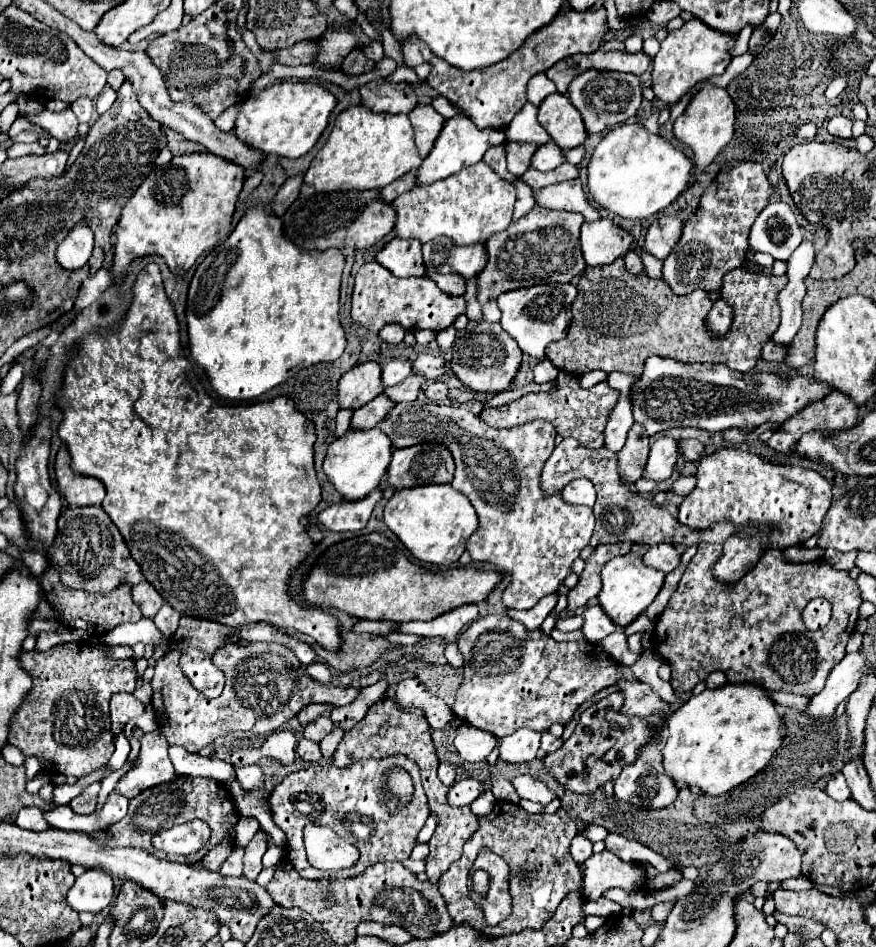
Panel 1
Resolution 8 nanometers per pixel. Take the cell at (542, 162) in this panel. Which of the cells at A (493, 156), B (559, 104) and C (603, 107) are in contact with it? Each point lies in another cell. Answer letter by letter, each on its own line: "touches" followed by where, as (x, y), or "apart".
A: apart
B: touches (558, 145)
C: apart

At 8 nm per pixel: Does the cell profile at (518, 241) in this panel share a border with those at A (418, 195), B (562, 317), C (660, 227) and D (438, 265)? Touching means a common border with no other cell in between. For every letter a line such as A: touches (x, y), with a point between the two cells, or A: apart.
A: touches (498, 231)
B: touches (523, 287)
C: apart
D: touches (486, 260)

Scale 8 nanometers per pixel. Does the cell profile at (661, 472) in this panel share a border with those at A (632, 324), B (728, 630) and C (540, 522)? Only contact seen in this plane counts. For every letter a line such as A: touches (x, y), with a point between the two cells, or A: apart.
A: apart
B: apart
C: apart

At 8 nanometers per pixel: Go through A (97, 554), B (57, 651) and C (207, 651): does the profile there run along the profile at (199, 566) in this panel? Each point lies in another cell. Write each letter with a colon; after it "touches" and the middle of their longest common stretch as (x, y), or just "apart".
A: touches (124, 540)
B: apart
C: touches (209, 619)

